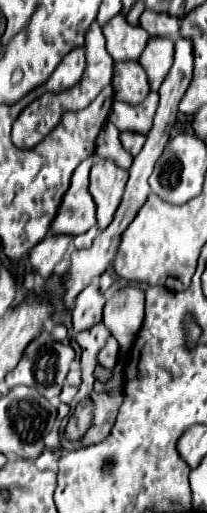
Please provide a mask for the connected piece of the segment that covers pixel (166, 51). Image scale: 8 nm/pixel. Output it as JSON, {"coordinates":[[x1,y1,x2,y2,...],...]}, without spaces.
{"coordinates":[[152,37,146,49,140,55,140,65,144,67,151,91,158,91,159,87,172,67,174,45,170,39]]}

